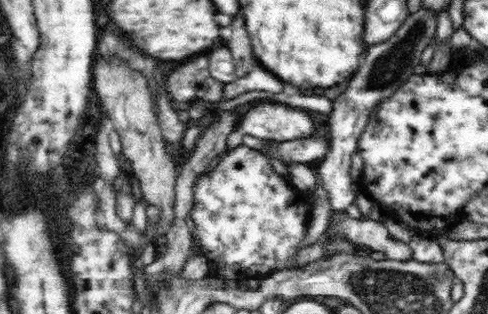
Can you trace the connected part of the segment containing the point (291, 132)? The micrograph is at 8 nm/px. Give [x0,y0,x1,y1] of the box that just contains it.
[231,103,316,148]

